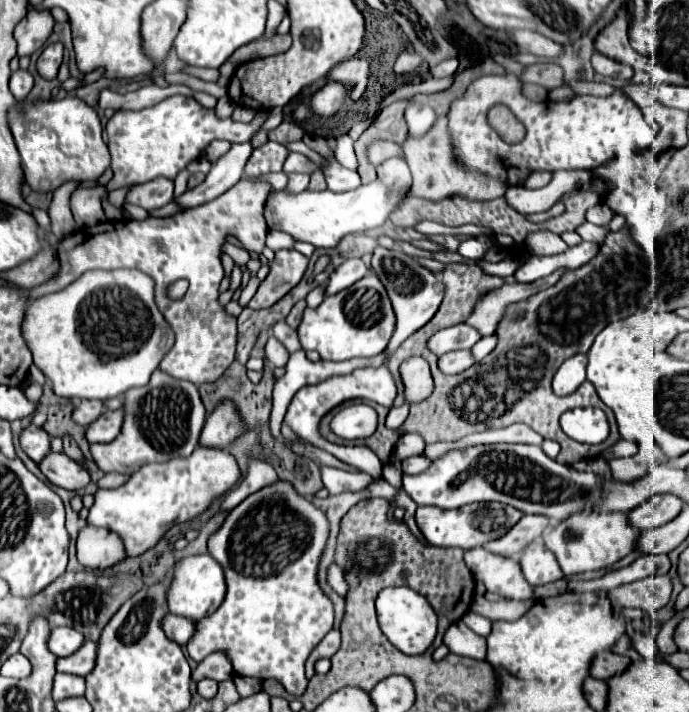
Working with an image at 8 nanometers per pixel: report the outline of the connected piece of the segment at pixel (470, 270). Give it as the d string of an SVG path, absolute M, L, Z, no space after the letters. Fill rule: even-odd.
M449 263L445 267L445 271L441 273L441 281L445 283L445 297L443 297L443 303L439 307L439 311L435 313L433 321L429 321L427 325L423 325L419 331L423 331L425 339L429 339L433 333L437 333L439 329L445 329L445 327L451 327L451 325L457 325L461 321L465 321L465 315L469 315L473 311L473 305L477 303L479 295L481 293L487 293L489 289L495 289L495 287L501 287L503 285L503 279L497 277L497 275L487 275L477 263Z

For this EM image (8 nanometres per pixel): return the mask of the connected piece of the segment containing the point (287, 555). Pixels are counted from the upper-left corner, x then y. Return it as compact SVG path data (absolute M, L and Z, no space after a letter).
M285 481L257 491L237 505L223 527L209 539L209 555L225 573L225 601L217 611L195 623L195 633L187 643L189 655L201 661L213 651L227 651L237 675L277 679L291 695L301 695L309 683L305 677L305 661L333 627L333 605L317 585L317 565L327 533L329 523L325 513L297 495Z

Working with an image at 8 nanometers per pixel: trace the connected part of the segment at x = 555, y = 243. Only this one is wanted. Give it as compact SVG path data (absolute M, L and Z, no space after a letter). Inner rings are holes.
M551 231L529 233L525 245L535 255L555 255L555 253L567 251L567 245L563 243L563 239L559 235L555 235L555 233L551 233Z

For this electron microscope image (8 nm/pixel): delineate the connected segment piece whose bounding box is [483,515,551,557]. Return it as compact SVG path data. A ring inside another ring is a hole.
M525 515L509 533L483 547L503 557L517 557L531 541L539 539L549 525L551 521L545 515Z

